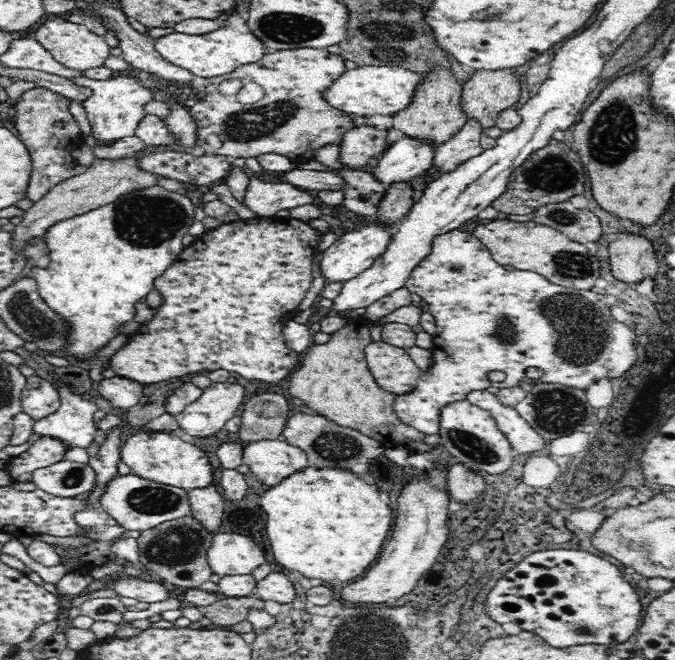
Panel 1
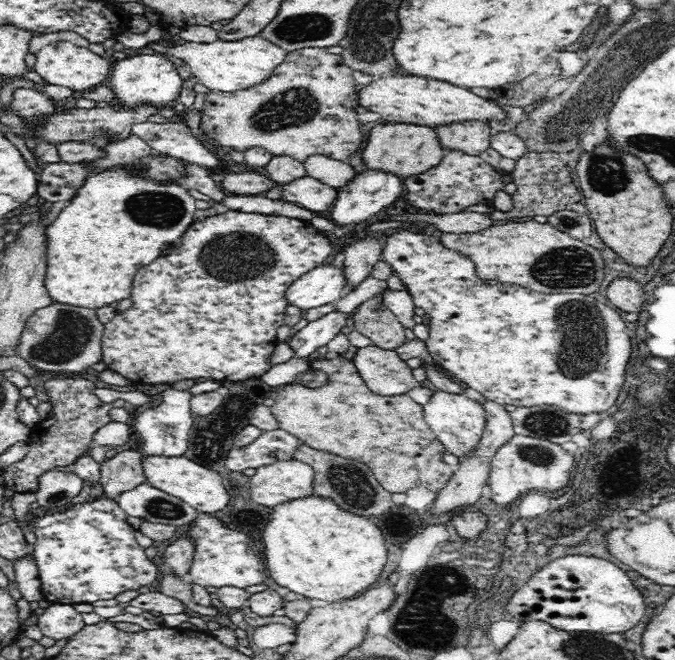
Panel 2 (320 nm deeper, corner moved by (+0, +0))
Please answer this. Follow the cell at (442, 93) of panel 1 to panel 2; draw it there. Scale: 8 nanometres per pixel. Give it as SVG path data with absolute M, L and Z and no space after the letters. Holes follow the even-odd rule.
M394 121L376 125L366 137L362 160L366 168L386 169L387 172L398 173L402 179L422 174L422 172L438 166L446 154L436 130L434 125L412 124L408 121Z

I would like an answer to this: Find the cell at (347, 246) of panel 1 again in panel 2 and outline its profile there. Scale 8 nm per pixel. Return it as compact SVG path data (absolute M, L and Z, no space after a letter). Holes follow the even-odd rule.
M339 261L327 266L318 265L287 288L287 300L303 312L335 302L347 292L346 274L345 266Z

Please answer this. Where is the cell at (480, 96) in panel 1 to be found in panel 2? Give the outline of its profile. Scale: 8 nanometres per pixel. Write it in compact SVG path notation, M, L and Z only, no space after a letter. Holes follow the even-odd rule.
M482 119L453 121L436 127L444 151L461 150L478 156L491 147L490 125Z

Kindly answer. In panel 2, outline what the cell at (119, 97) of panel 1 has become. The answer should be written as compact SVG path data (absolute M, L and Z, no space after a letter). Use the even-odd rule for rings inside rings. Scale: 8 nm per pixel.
M166 53L139 54L113 62L110 86L114 107L119 110L136 110L144 106L162 107L176 102L181 94L183 80Z

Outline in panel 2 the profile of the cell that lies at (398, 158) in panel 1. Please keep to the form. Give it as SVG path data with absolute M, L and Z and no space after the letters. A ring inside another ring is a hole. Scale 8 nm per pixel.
M368 169L358 173L346 186L337 188L337 197L328 219L342 229L351 227L375 218L384 208L403 196L403 179L398 173L386 169Z

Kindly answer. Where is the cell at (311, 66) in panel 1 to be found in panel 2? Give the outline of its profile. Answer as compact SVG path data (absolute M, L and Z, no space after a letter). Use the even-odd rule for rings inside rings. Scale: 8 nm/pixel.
M301 48L288 52L284 62L273 69L272 76L249 88L236 92L210 91L202 112L202 130L206 139L216 140L220 146L244 152L260 146L273 156L291 156L304 162L312 155L323 154L334 160L348 161L348 156L362 146L362 132L356 111L357 89L353 70L344 64L342 55L331 54L326 48Z

